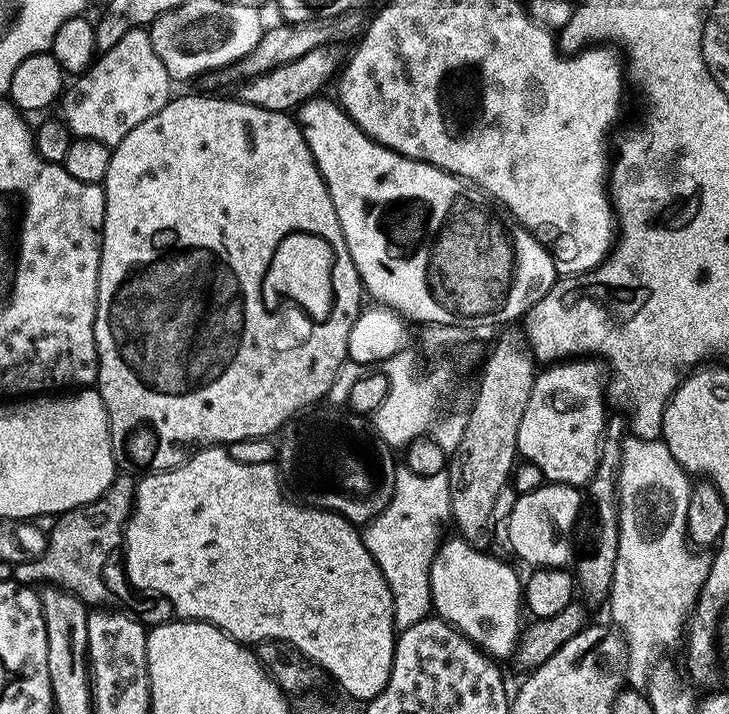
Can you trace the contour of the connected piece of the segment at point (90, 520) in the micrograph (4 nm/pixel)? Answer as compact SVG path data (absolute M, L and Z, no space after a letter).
M128 474L116 475L105 492L91 504L59 513L52 532L47 533L46 550L37 560L15 565L15 579L29 586L35 585L35 580L44 580L40 582L64 588L89 606L108 606L111 600L126 599L130 585L123 563L117 560L124 543L124 526L132 515L134 480L124 475Z

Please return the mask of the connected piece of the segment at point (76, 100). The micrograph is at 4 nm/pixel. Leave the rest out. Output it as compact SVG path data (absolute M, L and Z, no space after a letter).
M144 28L122 34L110 50L93 59L88 71L79 73L73 80L76 81L73 84L71 81L58 104L63 124L73 137L94 138L109 146L122 142L138 122L146 122L146 118L158 114L168 104L174 87L166 66L162 66L162 58L154 54L151 35Z

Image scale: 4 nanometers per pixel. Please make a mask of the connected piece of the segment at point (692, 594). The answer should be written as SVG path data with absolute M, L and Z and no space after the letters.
M625 437L616 481L619 512L619 544L611 590L608 599L611 623L625 641L625 683L627 687L645 691L652 667L680 638L685 622L700 596L701 588L709 576L713 555L706 550L686 548L688 544L686 511L692 493L689 473L670 454L663 439Z

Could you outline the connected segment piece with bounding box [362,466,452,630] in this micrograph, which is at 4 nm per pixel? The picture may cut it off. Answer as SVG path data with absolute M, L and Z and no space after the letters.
M400 466L394 478L394 494L390 502L375 518L368 521L363 529L364 545L370 550L376 565L382 570L386 582L390 586L392 605L394 606L394 622L397 629L403 630L414 626L414 622L422 622L433 611L432 591L430 590L430 566L439 550L442 537L445 535L444 523L449 523L452 514L450 498L450 482L447 471L434 474L418 474L412 468Z

